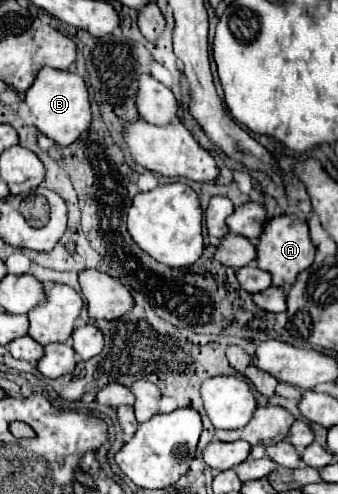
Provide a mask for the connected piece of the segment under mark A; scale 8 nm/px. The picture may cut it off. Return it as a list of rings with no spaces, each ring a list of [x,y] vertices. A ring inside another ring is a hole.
[[[283,214],[269,220],[257,244],[257,266],[273,276],[273,286],[281,288],[293,286],[297,274],[307,266],[311,266],[313,258],[315,258],[315,246],[305,220],[297,218],[295,214]]]

